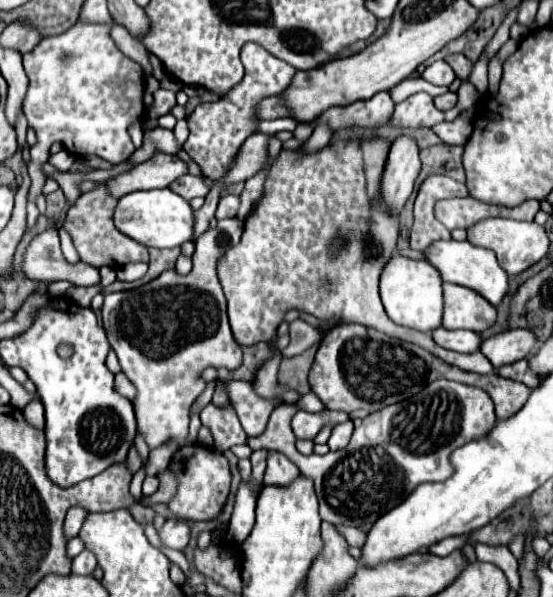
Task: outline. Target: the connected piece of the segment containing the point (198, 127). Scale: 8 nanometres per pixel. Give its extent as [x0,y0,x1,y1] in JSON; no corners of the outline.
[183,43,295,181]

